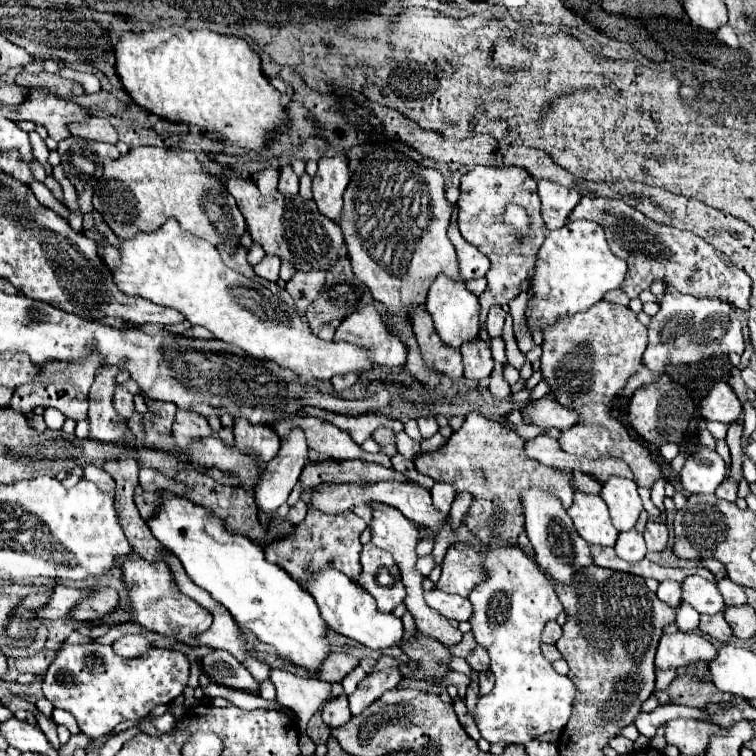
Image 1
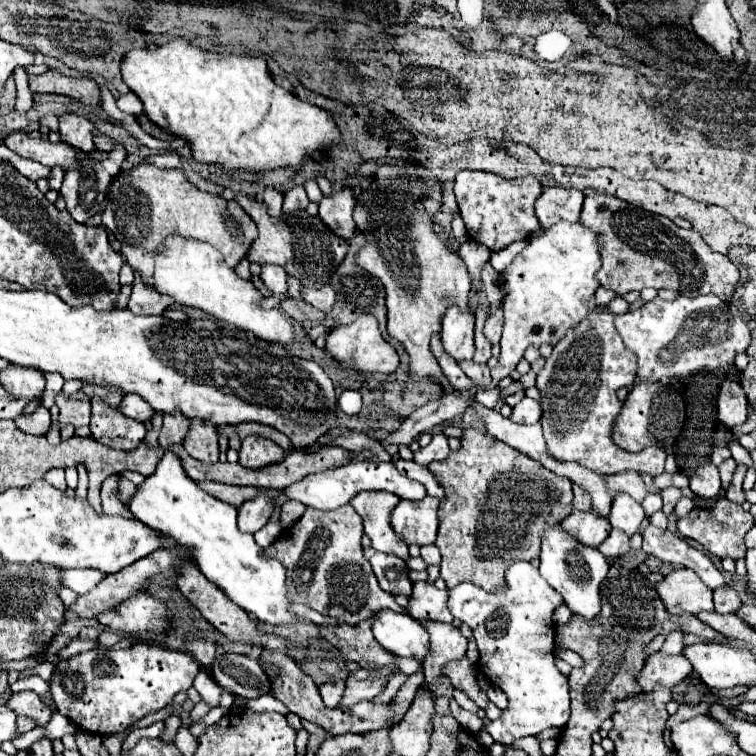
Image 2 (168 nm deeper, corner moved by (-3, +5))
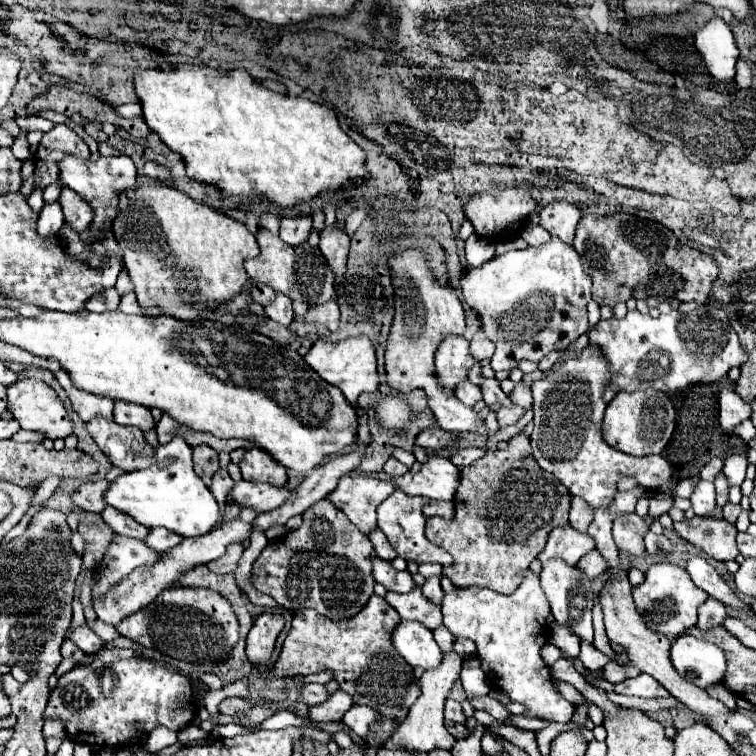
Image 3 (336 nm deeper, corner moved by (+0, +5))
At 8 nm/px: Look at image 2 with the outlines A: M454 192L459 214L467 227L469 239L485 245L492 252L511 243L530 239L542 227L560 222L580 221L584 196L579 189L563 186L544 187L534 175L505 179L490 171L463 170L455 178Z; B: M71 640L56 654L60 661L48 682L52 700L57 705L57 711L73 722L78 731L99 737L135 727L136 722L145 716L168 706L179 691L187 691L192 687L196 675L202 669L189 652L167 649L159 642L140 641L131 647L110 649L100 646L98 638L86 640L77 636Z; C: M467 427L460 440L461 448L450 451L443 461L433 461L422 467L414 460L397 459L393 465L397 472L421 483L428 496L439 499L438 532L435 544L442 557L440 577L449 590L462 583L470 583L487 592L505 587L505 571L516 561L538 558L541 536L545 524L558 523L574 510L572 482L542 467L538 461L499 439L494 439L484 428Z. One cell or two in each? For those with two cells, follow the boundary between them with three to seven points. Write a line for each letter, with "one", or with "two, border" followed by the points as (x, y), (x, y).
A: two, border (544, 188), (534, 200), (533, 205), (536, 218), (542, 226)
B: two, border (99, 646), (97, 645), (60, 660)
C: two, border (428, 467), (443, 489), (441, 500)

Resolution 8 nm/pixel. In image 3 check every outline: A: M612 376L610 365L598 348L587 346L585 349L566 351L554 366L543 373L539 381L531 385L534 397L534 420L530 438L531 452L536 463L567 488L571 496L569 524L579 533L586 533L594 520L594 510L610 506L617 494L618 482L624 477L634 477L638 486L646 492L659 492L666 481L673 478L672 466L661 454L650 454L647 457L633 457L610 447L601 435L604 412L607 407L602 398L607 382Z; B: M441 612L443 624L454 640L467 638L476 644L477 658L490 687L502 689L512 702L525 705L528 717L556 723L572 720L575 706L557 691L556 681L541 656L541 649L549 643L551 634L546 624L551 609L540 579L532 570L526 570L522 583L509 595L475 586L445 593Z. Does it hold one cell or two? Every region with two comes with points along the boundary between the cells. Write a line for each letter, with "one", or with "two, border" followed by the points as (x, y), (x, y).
A: two, border (571, 498), (573, 496), (580, 497), (593, 510)
B: one

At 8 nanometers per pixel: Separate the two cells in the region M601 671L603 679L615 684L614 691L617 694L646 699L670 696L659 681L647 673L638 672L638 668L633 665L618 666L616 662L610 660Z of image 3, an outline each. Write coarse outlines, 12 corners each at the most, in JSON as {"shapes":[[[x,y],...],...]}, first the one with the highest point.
{"shapes":[[[616,662],[606,663],[601,669],[603,679],[618,683],[638,676],[638,668]],[[651,675],[615,683],[620,695],[639,698],[668,698],[668,690]]]}

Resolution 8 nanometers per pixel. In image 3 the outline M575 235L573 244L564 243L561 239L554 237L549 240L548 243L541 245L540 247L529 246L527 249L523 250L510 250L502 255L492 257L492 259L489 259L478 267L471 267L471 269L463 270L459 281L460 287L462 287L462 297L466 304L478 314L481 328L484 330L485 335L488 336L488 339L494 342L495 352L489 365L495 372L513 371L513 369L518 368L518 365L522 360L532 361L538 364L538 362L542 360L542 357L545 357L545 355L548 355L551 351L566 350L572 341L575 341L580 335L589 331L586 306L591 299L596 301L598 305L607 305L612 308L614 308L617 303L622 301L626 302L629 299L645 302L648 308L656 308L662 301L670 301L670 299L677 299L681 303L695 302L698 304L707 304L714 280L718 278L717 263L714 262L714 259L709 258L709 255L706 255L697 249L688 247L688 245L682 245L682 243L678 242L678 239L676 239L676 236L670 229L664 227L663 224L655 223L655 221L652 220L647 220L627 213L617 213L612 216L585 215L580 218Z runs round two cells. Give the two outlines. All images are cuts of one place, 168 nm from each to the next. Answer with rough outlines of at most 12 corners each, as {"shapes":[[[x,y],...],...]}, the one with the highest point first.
{"shapes":[[[580,218],[591,299],[707,304],[717,263],[661,223]],[[556,237],[463,270],[489,365],[589,331],[591,279]]]}

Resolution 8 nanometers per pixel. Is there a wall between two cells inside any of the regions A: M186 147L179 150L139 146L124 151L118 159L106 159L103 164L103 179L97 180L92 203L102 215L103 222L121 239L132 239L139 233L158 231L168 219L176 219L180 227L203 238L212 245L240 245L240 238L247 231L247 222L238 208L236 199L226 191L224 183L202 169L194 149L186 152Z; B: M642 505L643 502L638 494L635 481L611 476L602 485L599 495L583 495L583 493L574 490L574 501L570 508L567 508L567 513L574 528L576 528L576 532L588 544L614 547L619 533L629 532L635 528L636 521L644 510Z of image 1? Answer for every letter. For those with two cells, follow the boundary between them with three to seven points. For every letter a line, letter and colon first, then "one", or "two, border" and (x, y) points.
A: one
B: two, border (599, 494), (607, 507), (610, 522), (618, 533)

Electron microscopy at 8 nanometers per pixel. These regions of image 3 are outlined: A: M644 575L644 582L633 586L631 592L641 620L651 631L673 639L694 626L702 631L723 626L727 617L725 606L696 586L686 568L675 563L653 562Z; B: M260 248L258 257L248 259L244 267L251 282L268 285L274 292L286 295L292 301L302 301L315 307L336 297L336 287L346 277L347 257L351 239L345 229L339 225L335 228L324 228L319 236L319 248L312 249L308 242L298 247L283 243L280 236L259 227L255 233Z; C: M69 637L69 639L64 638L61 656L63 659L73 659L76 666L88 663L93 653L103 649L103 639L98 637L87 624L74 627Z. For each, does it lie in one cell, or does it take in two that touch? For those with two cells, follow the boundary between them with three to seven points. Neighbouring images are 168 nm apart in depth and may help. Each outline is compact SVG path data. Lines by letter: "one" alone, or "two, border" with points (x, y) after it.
A: two, border (708, 596), (696, 610), (695, 625)
B: two, border (319, 248), (318, 250), (333, 273), (333, 281), (336, 286)
C: two, border (70, 638), (69, 640), (82, 650), (88, 658)

